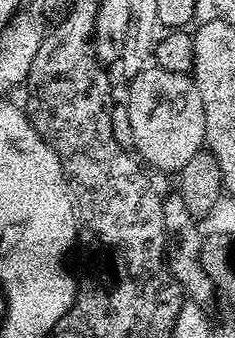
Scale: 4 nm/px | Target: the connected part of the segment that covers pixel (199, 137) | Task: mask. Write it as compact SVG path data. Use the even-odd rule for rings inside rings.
M151 65L148 69L144 69L144 73L136 73L136 77L128 85L128 91L130 91L130 96L126 99L126 123L130 126L131 137L134 138L133 150L137 158L147 168L155 167L158 171L178 173L184 165L188 164L193 155L204 147L206 122L200 89L190 75L172 73L168 69Z

